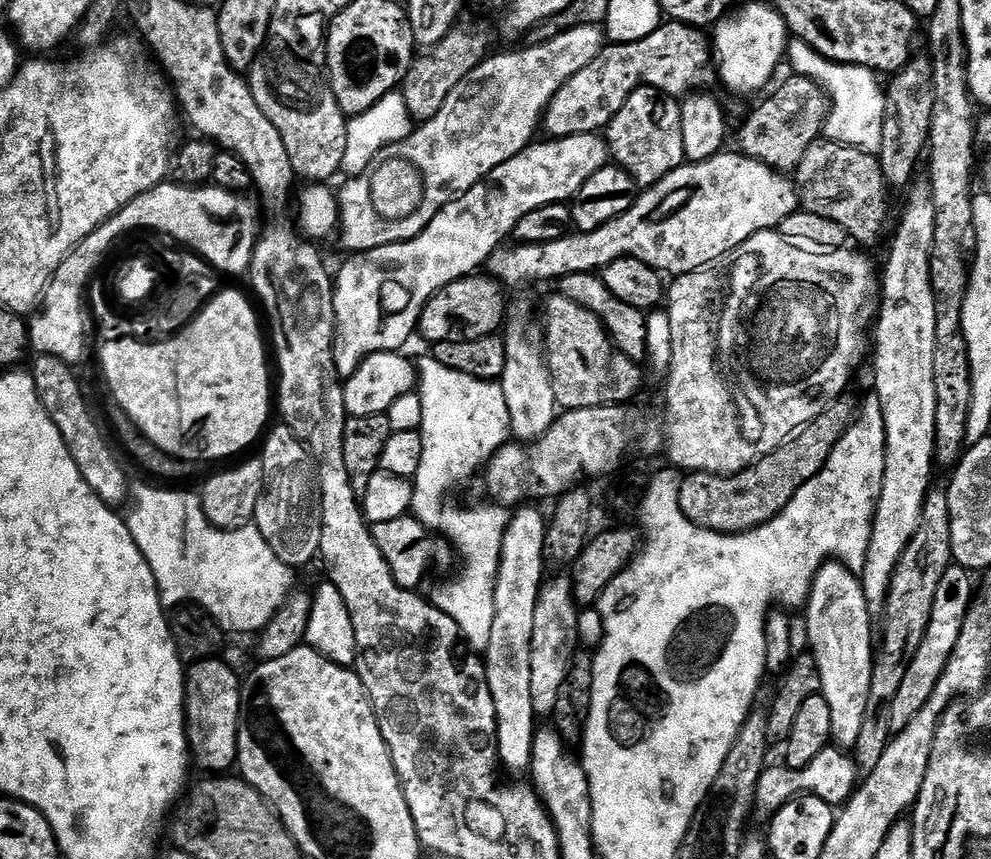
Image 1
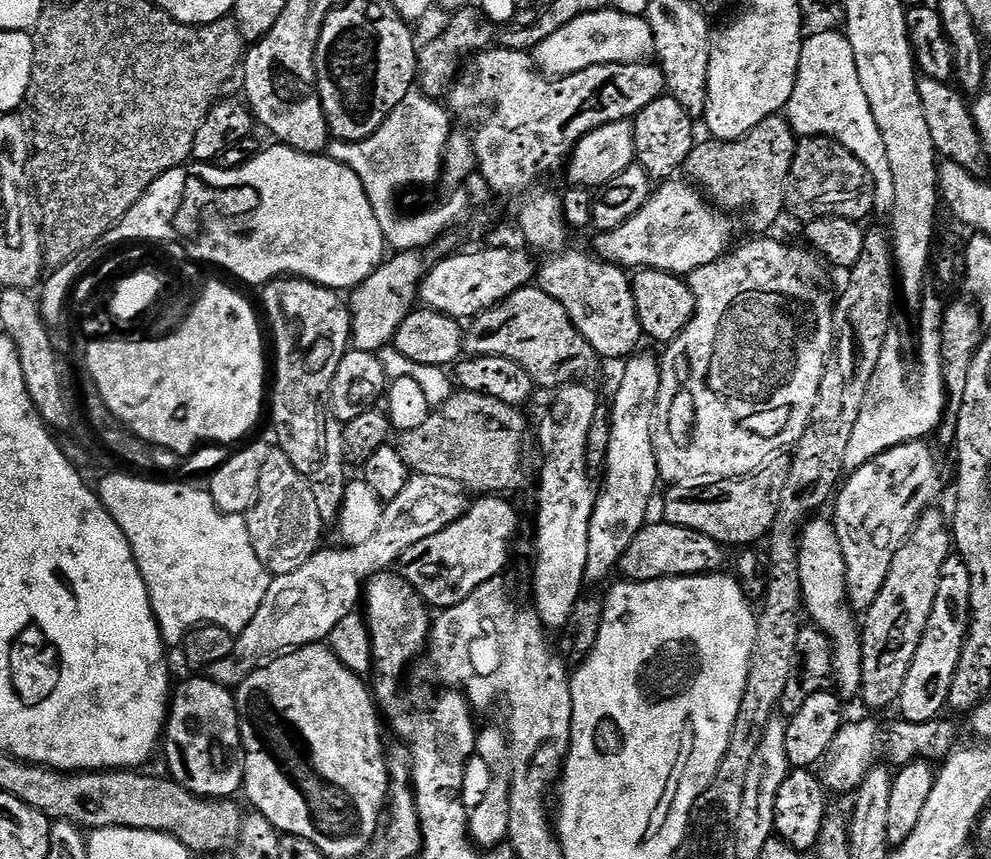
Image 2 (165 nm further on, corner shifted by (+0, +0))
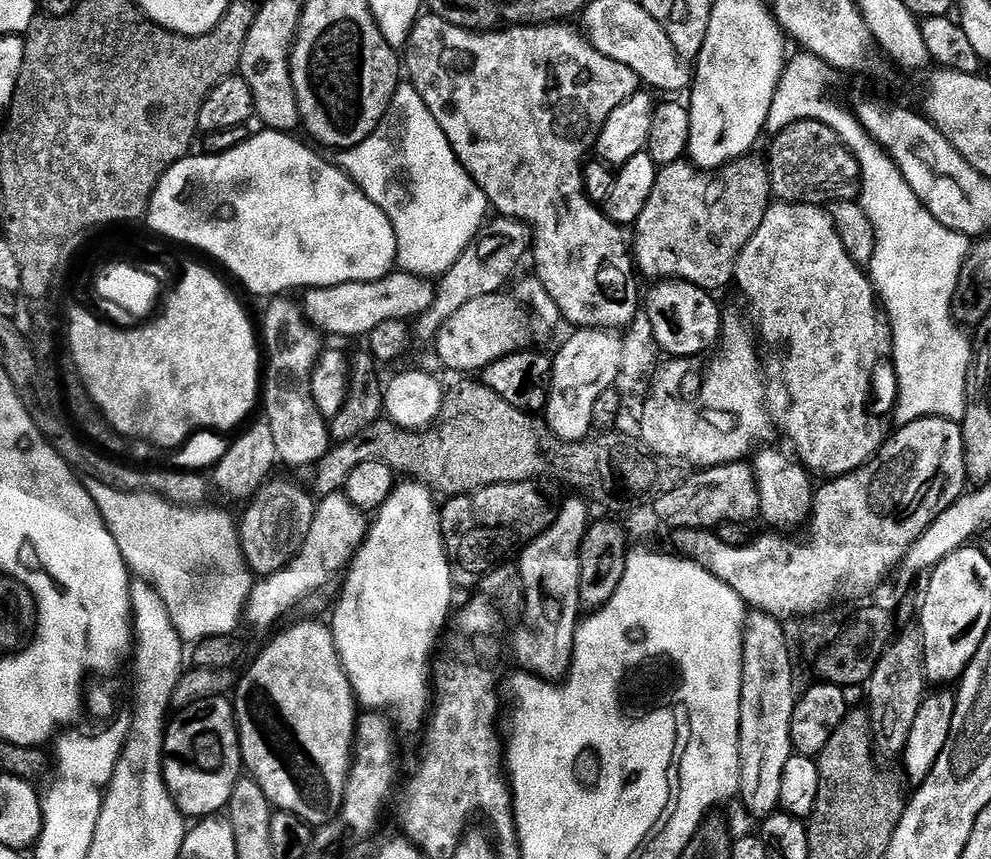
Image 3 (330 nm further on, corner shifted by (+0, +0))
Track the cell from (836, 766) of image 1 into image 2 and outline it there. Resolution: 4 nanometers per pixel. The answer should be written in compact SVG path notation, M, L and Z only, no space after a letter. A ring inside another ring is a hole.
M903 718L897 719L897 724L888 724L880 728L876 720L856 720L846 722L834 734L834 742L830 742L830 750L826 750L818 775L824 781L824 787L829 793L855 793L866 778L870 769L881 762L892 766L903 766L914 760L943 762L947 760L952 749L957 747L956 728L945 718L937 718L925 724L911 724Z

